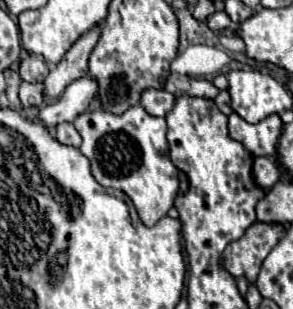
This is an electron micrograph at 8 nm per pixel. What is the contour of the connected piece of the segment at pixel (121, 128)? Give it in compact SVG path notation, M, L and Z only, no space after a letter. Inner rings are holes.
M137 104L123 114L103 110L83 112L75 120L75 128L83 136L79 150L91 160L93 176L99 184L123 190L133 200L145 226L153 226L159 218L167 216L179 192L179 174L169 158L165 118L155 118Z

